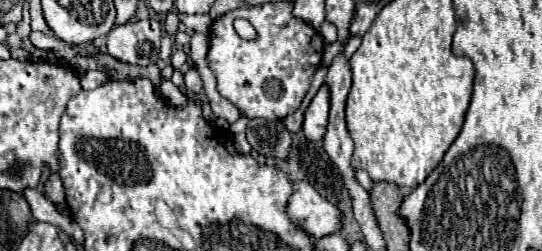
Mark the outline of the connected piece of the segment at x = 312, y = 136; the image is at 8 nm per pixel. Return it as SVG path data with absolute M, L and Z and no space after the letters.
M322 87L304 113L302 133L308 141L320 141L328 125L328 87Z

